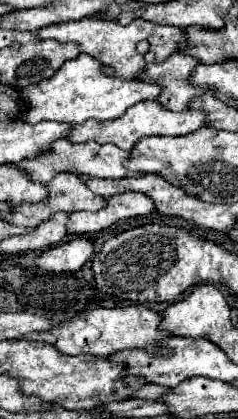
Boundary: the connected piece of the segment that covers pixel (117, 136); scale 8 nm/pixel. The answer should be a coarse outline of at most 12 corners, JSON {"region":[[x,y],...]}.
{"region":[[140,101],[114,121],[86,121],[70,141],[130,151],[144,135],[188,135],[206,113]]}

